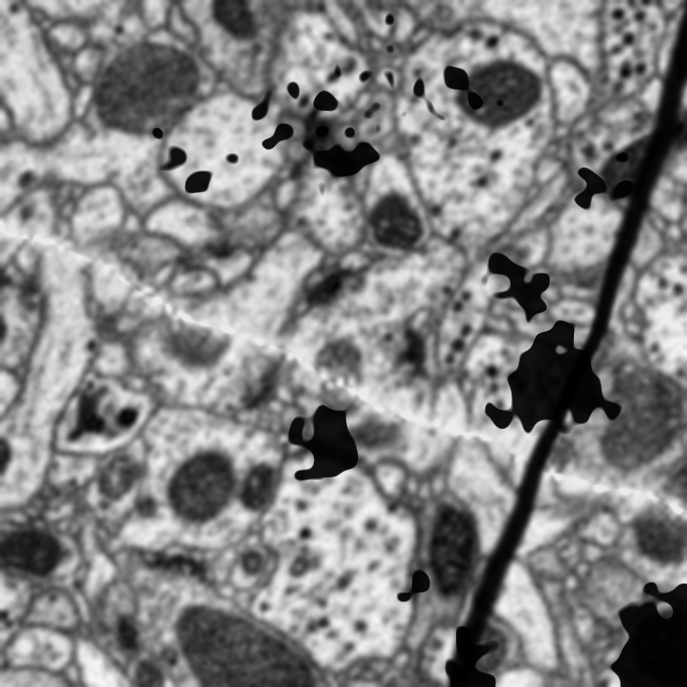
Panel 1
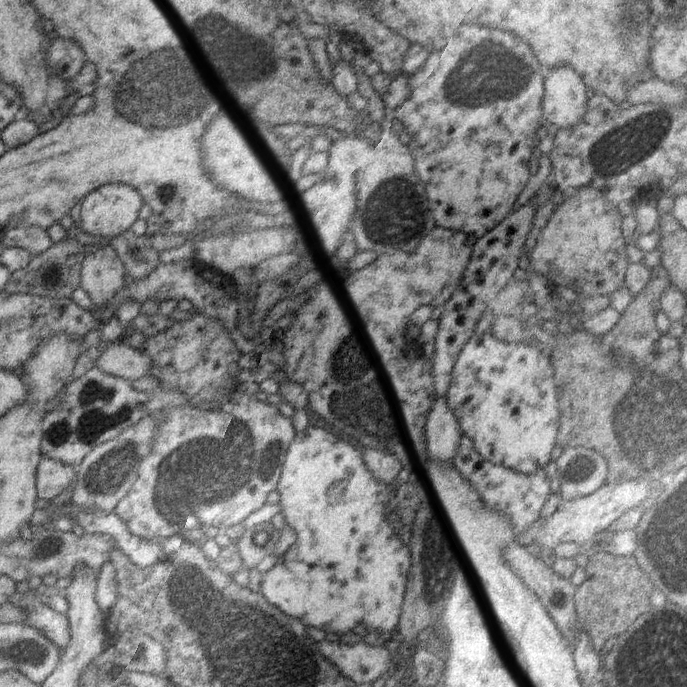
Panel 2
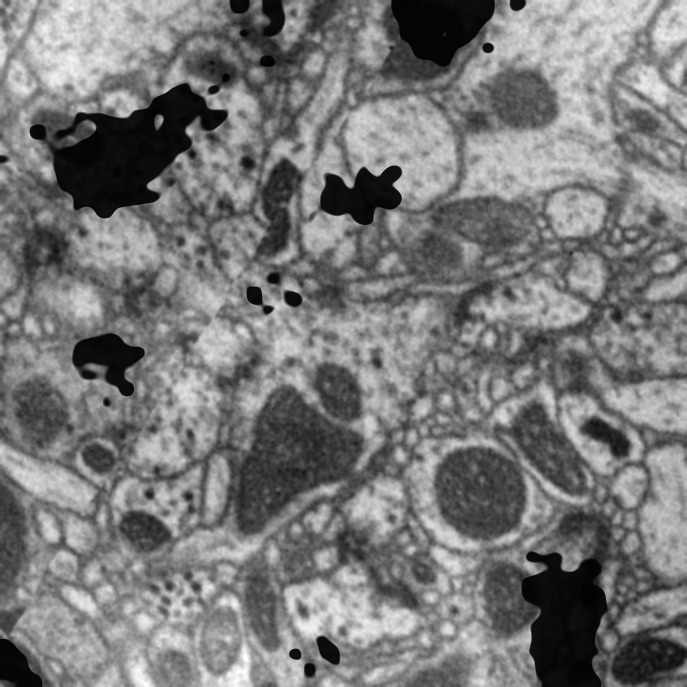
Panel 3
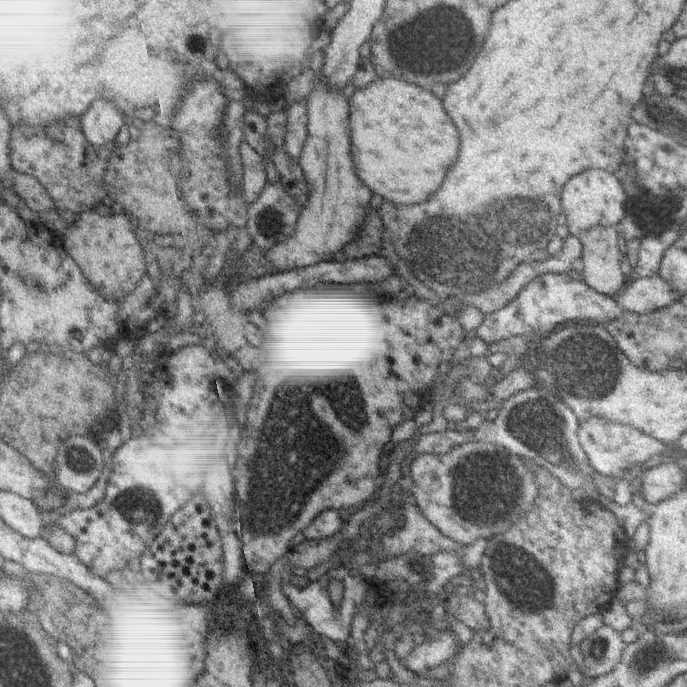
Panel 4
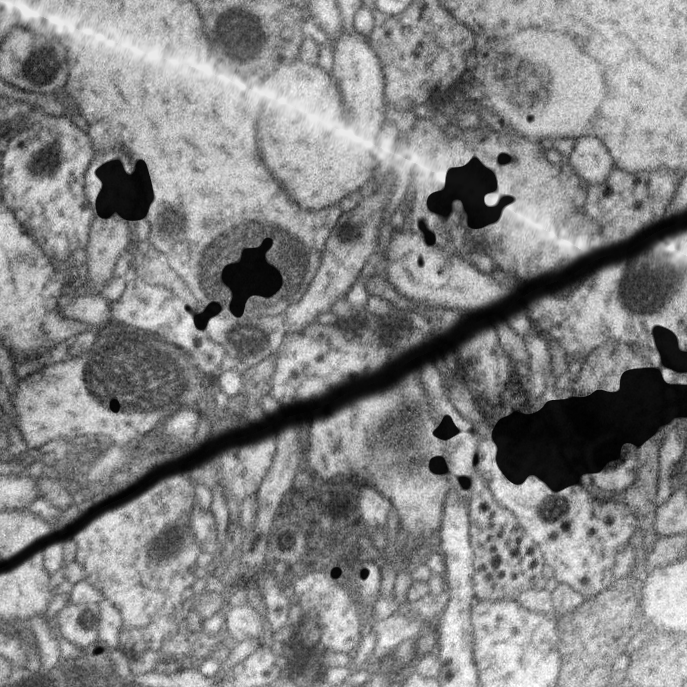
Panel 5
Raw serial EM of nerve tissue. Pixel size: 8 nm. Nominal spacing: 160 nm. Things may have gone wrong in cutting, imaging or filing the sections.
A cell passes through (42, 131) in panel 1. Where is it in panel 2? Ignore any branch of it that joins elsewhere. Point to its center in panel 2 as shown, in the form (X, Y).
(20, 48)

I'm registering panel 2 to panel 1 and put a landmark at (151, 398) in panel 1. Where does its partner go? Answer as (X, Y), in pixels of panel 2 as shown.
(138, 397)

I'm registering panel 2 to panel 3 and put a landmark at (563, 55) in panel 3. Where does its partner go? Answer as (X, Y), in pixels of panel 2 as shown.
(121, 45)

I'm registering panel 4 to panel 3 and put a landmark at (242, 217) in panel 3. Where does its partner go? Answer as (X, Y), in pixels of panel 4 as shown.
(236, 243)

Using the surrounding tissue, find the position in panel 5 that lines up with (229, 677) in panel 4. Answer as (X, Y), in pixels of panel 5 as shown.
(457, 683)

